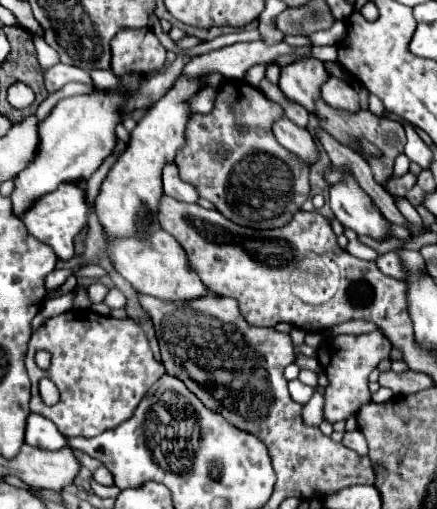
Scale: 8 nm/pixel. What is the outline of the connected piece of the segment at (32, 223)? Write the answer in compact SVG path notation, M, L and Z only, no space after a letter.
M64 182L52 194L42 196L42 200L38 200L24 214L22 220L30 234L34 234L40 242L52 246L58 258L68 260L74 256L74 238L88 224L88 214L90 214L90 206L86 202L86 184L84 182Z

